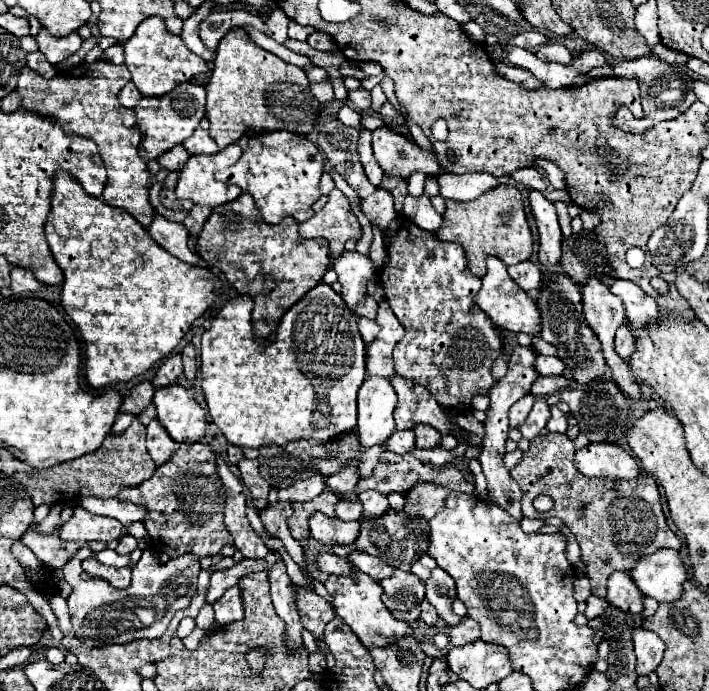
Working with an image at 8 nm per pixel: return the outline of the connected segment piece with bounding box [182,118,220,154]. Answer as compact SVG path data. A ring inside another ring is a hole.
M204 118L204 122L196 128L196 132L190 136L190 138L186 138L184 142L184 148L190 152L190 154L216 154L220 148L218 148L218 144L210 138L210 134L208 134L208 124L206 124L206 118Z

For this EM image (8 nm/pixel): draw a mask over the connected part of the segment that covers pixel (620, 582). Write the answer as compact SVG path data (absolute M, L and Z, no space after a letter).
M612 572L608 578L608 594L606 600L620 608L624 614L634 616L644 610L642 606L642 592L636 588L632 578L628 578L626 572Z

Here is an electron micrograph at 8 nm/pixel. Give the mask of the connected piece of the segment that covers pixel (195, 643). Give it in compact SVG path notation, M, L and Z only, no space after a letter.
M196 628L190 636L186 636L182 642L184 642L184 646L188 648L188 650L196 650L198 646L200 646L200 642L202 642L202 638L204 638L204 630L200 630L200 628Z

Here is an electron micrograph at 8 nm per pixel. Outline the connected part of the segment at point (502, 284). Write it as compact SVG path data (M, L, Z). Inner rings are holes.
M488 256L488 270L482 276L482 288L476 296L476 304L486 312L486 316L494 324L498 324L504 330L526 332L530 336L540 334L540 312L534 304L534 300L510 278L506 264L496 256Z

